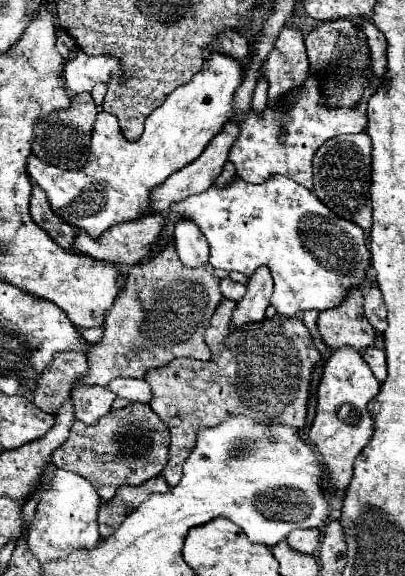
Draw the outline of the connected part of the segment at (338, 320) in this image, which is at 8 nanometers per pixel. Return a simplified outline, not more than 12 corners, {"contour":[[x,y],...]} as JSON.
{"contour":[[363,291],[317,319],[331,347],[373,345],[375,329],[363,315]]}

